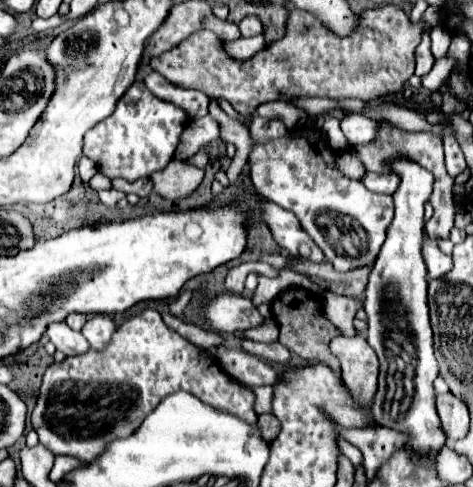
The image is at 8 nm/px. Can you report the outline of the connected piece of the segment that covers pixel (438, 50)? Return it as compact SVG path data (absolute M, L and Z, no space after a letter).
M434 26L432 32L430 32L430 50L432 50L432 56L434 58L444 56L448 46L450 46L450 40L452 40L452 34L448 34L442 26Z

